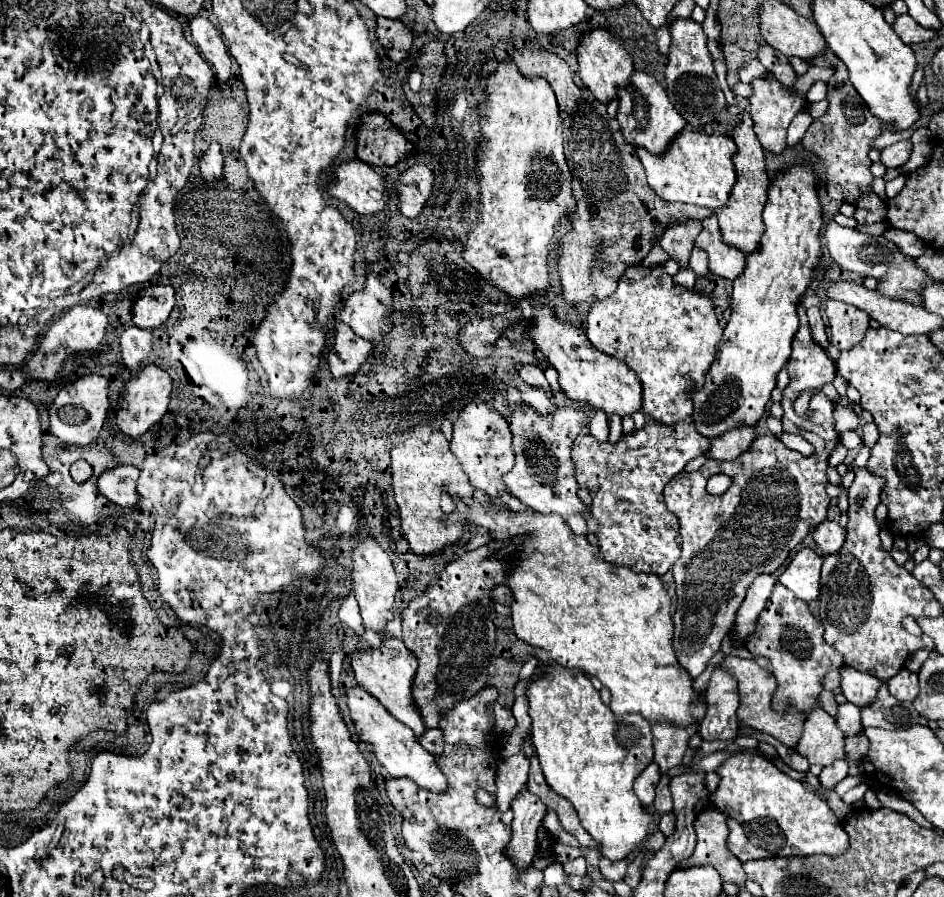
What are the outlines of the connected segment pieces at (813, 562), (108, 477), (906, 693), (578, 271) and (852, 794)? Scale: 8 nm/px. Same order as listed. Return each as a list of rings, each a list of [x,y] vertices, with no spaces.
[[[802,548],[794,560],[786,566],[780,582],[804,602],[812,602],[820,596],[820,568],[824,558],[812,548]]]
[[[118,466],[108,470],[98,480],[98,490],[114,504],[132,508],[138,504],[140,494],[136,490],[136,482],[140,478],[140,470],[136,466]]]
[[[902,668],[886,684],[888,684],[890,694],[896,700],[900,700],[900,702],[904,702],[904,700],[914,702],[916,696],[918,696],[918,690],[920,690],[920,686],[918,686],[918,674],[916,672],[910,672],[908,668]]]
[[[516,50],[514,62],[524,76],[546,78],[560,106],[560,116],[564,120],[564,154],[572,172],[576,208],[566,214],[568,220],[566,224],[560,224],[552,246],[560,252],[558,274],[564,300],[570,304],[592,306],[594,302],[606,300],[616,290],[618,274],[642,260],[652,244],[660,242],[670,224],[704,220],[712,210],[680,202],[664,202],[648,186],[644,166],[636,150],[624,142],[616,118],[610,118],[606,106],[600,106],[588,90],[576,86],[574,74],[562,58],[544,50]]]
[[[861,783],[858,786],[849,790],[841,798],[847,805],[851,806],[853,803],[862,800],[867,790],[869,789],[870,788],[867,785]]]

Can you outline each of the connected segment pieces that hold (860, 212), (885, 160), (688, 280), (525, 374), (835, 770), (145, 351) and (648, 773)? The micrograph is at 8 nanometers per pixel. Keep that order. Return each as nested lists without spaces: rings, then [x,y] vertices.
[[[872,192],[868,198],[862,198],[860,204],[856,204],[854,218],[860,224],[874,224],[874,222],[886,220],[886,204],[880,202],[880,198]]]
[[[910,140],[896,142],[896,144],[882,150],[882,164],[886,168],[900,168],[902,164],[908,162],[910,152],[912,152],[912,142]]]
[[[690,268],[679,270],[677,274],[673,276],[675,283],[684,286],[687,289],[692,289],[695,286],[697,276],[695,272]]]
[[[520,366],[520,376],[526,384],[550,392],[550,384],[548,384],[548,380],[544,376],[544,370],[540,366]]]
[[[836,760],[832,762],[830,766],[824,766],[822,768],[822,774],[818,776],[820,782],[826,786],[826,788],[834,788],[840,780],[844,780],[848,776],[848,764],[844,760]]]
[[[130,326],[120,336],[120,348],[122,348],[122,360],[124,366],[138,370],[142,366],[142,360],[152,352],[154,336],[150,330],[140,330],[136,326]]]
[[[652,762],[648,764],[642,774],[636,778],[634,782],[634,792],[636,796],[642,800],[642,804],[646,806],[652,806],[654,802],[654,796],[656,796],[656,784],[660,780],[660,772],[658,772],[658,766]]]

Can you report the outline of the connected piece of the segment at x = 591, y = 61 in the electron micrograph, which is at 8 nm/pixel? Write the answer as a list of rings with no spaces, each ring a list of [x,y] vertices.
[[[592,30],[590,34],[586,34],[578,46],[578,62],[580,62],[580,78],[584,82],[584,86],[594,94],[594,98],[602,104],[610,104],[612,100],[618,100],[618,90],[628,88],[630,76],[632,76],[632,60],[628,56],[628,52],[624,50],[622,42],[608,30]]]

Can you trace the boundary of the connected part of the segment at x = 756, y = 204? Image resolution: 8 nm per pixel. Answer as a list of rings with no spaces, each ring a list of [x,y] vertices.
[[[744,114],[742,122],[732,130],[732,140],[738,146],[738,154],[734,154],[734,162],[736,162],[736,186],[730,194],[728,206],[724,210],[716,210],[718,222],[720,222],[720,230],[722,230],[722,240],[734,248],[738,248],[740,252],[744,252],[744,256],[756,252],[760,248],[760,238],[764,234],[764,224],[762,224],[762,210],[766,206],[766,190],[768,190],[768,174],[764,168],[764,150],[752,130],[752,118],[750,114]]]

